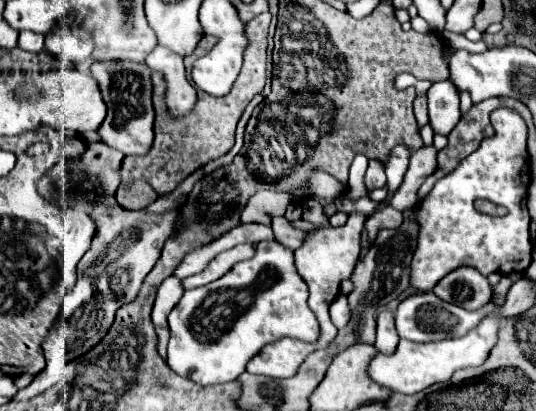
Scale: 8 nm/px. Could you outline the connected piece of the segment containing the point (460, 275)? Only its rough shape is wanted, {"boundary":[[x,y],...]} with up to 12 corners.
{"boundary":[[464,265],[440,279],[434,295],[474,311],[490,301],[482,273]]}

